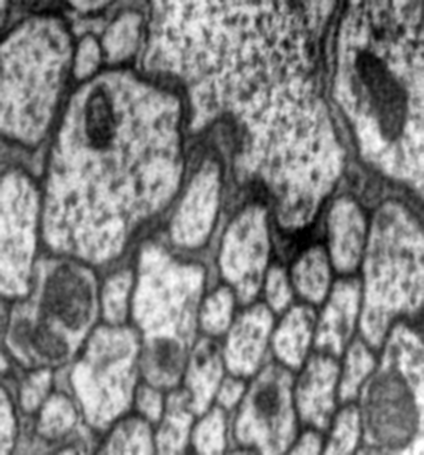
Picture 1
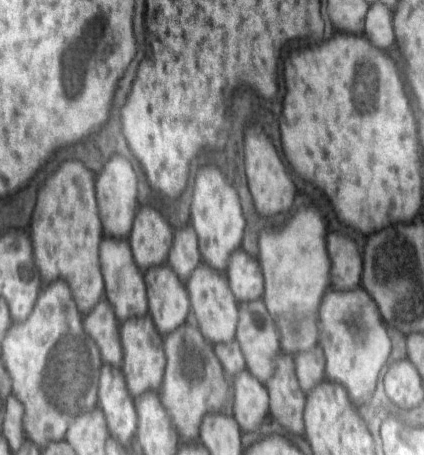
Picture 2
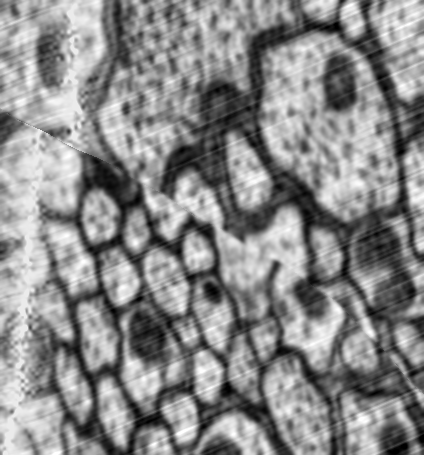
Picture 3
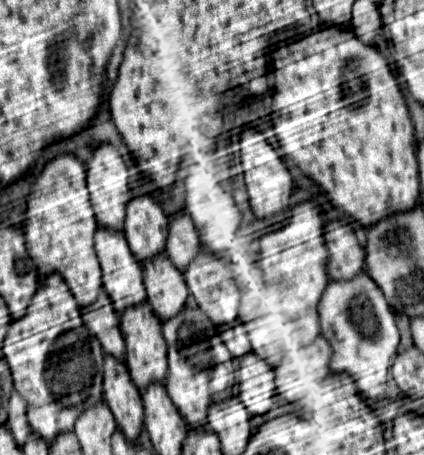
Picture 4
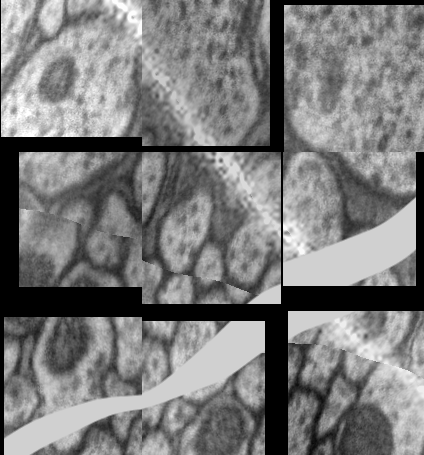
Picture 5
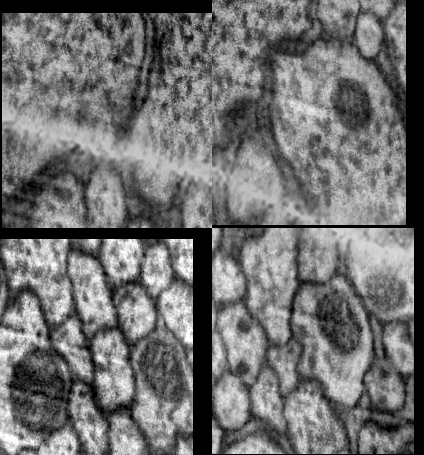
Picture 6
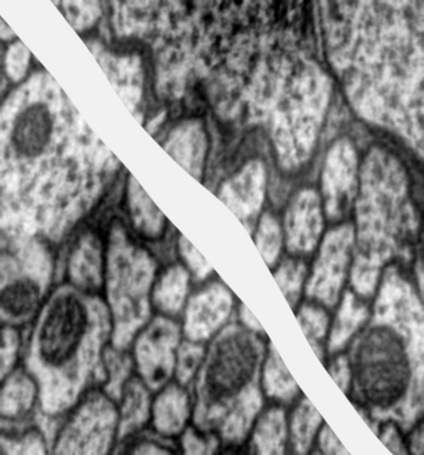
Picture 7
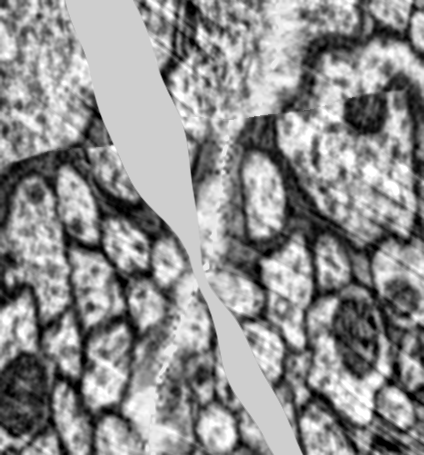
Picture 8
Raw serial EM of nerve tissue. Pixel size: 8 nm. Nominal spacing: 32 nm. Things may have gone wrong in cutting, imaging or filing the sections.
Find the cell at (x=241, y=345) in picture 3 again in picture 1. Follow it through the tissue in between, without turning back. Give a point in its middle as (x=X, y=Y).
(x=172, y=437)

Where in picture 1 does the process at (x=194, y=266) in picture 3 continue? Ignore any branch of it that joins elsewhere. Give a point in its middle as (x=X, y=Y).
(x=217, y=311)

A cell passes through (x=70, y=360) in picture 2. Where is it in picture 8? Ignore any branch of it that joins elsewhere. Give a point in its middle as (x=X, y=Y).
(x=7, y=388)

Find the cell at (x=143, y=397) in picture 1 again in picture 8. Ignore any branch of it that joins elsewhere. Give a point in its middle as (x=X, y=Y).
(x=296, y=367)

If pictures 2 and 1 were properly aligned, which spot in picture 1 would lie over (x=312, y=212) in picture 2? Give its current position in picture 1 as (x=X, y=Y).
(x=150, y=247)

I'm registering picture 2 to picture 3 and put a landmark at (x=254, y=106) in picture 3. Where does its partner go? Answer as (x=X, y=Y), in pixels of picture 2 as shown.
(x=277, y=111)

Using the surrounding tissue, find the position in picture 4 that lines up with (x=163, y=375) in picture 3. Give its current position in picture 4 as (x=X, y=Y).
(x=211, y=382)

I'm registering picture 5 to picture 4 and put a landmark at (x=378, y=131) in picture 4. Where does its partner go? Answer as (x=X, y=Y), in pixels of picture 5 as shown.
(x=28, y=114)

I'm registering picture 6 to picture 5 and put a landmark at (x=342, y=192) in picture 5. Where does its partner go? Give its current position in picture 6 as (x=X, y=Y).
(x=28, y=210)

